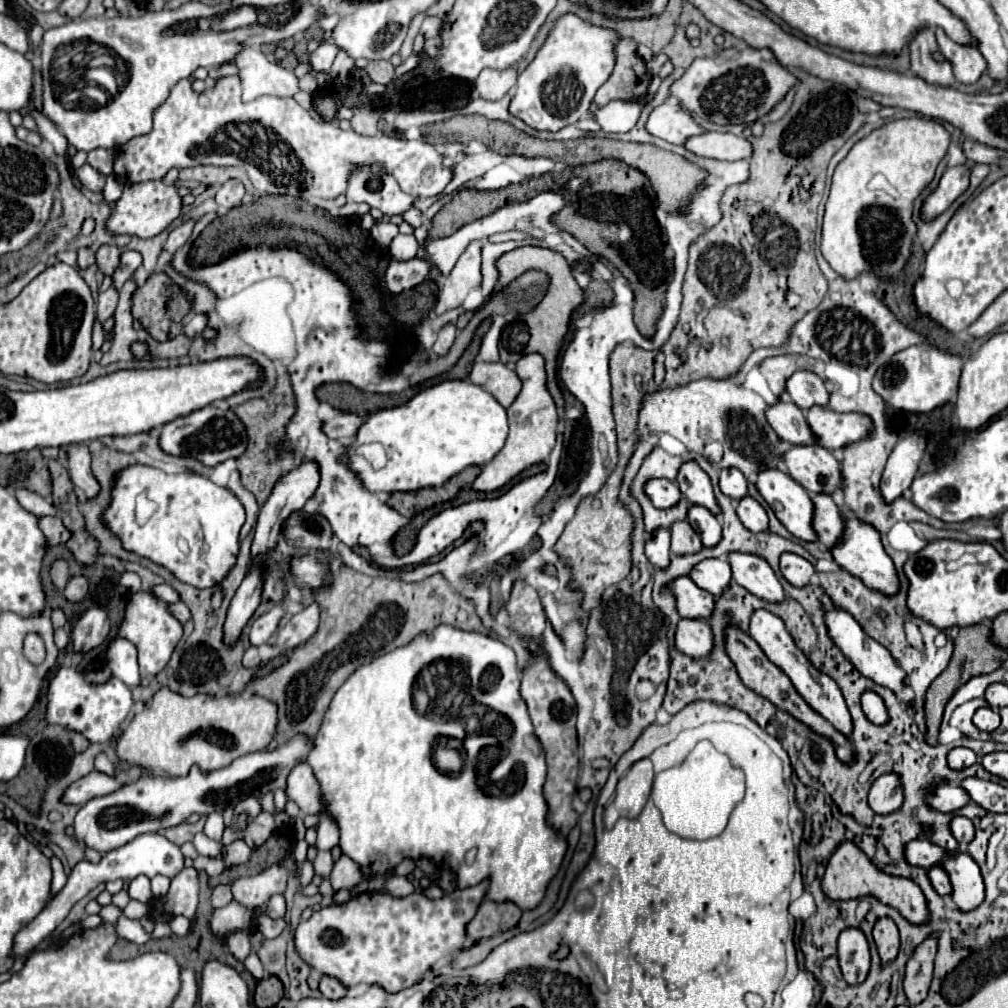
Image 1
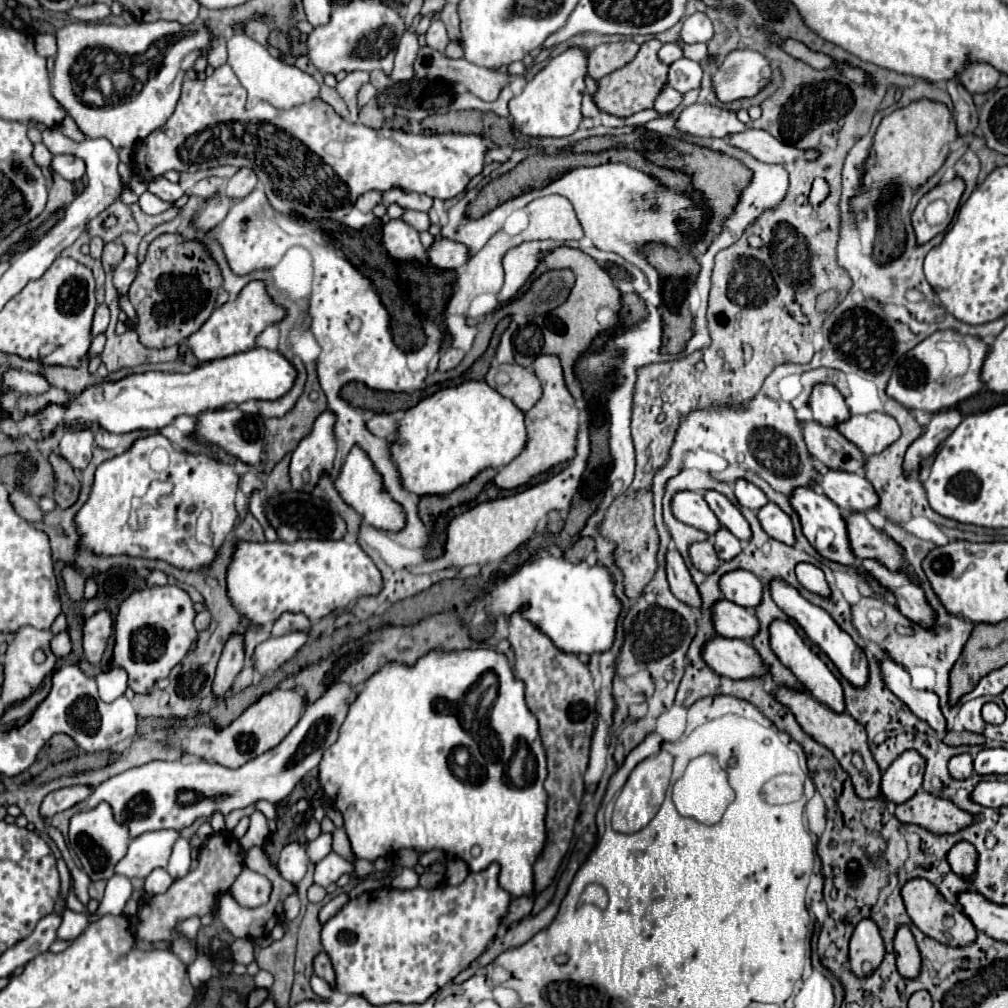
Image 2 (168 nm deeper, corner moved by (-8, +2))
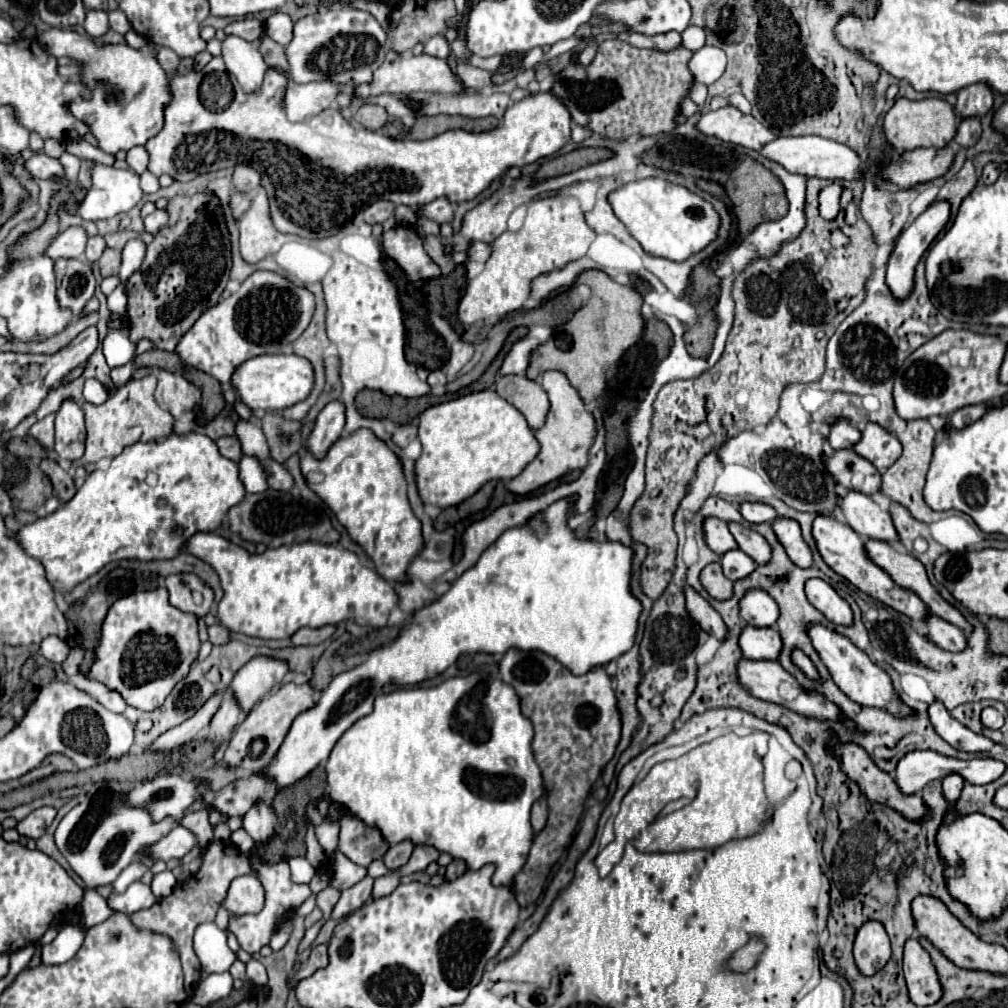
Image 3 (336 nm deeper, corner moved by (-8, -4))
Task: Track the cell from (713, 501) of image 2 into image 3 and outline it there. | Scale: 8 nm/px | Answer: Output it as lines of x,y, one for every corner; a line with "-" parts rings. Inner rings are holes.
735,522
729,524
729,530
731,530
731,534
735,536
739,548
741,548
749,558
753,558
759,566
761,566
761,564
767,564
767,562
771,560
771,546
769,546
769,542
767,542
761,534
753,532
751,528
745,528
745,526
741,526
741,524
735,524

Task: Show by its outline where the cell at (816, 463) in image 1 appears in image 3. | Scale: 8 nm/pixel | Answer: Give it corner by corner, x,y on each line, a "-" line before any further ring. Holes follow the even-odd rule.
847,492
847,496
839,502
849,526
871,540
883,540
883,542
899,542
897,530
891,522
889,512
881,510
869,496

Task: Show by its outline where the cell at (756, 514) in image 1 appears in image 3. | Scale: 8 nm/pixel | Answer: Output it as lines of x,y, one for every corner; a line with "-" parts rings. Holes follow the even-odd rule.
777,518
773,522
773,530
775,530
779,542
783,544
787,556
791,558
791,562
795,562
799,568
811,568
813,552
807,546
807,542
803,540
799,524
789,518

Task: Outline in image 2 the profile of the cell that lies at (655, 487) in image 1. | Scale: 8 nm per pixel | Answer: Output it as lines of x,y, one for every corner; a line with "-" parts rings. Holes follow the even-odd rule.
691,490
677,492
671,500
671,510
677,520
703,530
709,536
713,536
717,528
721,526
717,516
711,512
707,502
703,500
701,492
691,492

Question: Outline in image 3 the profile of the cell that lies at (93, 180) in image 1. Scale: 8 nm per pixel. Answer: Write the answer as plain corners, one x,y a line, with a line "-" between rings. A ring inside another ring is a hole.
33,154
29,160
25,160
23,166
33,178
53,178
57,174
63,176
63,166
59,164
59,160
45,154

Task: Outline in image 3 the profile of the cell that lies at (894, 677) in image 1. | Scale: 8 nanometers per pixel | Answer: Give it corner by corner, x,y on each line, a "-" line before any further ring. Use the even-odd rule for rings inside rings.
933,702
929,706
929,716
931,716
931,724
937,730
937,734
961,752
971,752
971,754
989,752
995,746
995,742
989,740
987,736
975,734
967,726
959,724
941,702

